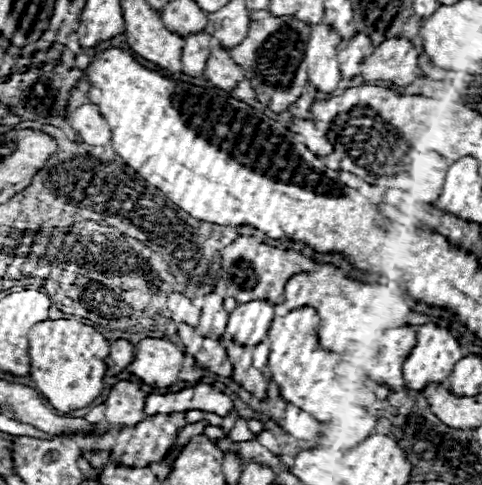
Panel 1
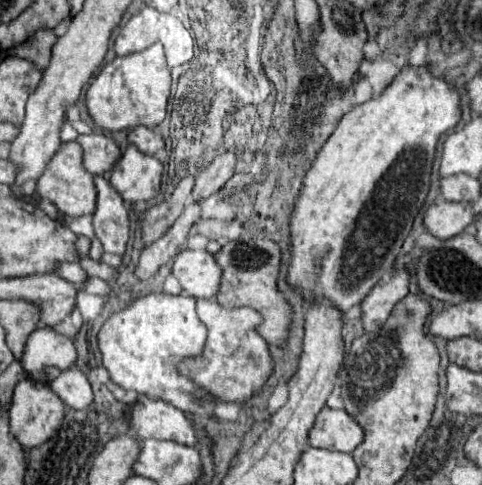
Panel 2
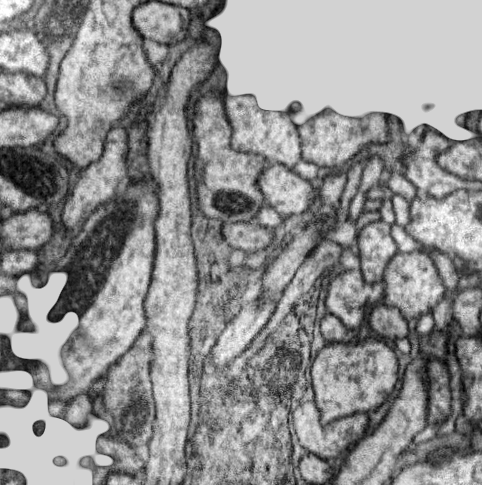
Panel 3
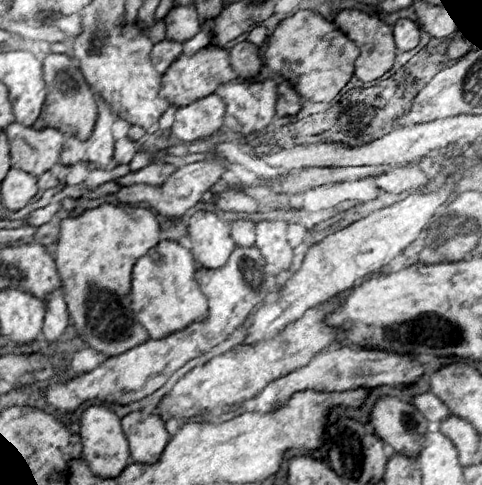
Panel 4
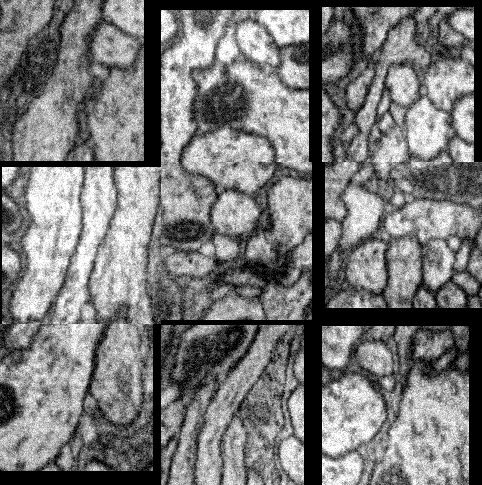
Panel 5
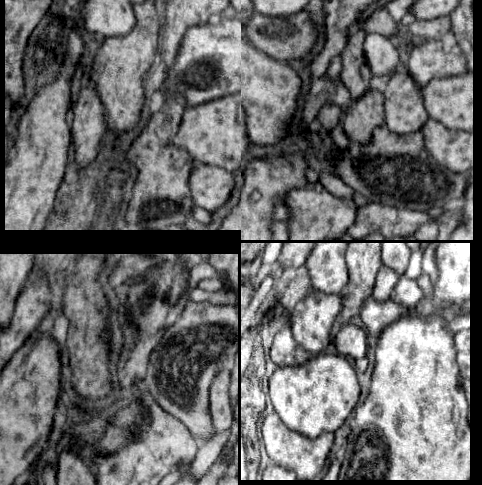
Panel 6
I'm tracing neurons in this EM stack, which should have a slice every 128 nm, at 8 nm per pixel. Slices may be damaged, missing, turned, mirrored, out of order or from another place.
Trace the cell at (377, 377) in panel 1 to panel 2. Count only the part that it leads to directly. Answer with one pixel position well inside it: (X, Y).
(153, 417)

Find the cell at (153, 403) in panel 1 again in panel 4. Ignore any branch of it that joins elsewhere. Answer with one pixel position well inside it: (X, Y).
(197, 120)

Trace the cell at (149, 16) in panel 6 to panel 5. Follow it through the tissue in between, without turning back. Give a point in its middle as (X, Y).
(118, 119)

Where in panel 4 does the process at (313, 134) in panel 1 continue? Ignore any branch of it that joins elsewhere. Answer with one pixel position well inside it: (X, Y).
(346, 367)

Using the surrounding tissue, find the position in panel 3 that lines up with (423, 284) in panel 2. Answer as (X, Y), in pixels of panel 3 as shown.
(73, 166)

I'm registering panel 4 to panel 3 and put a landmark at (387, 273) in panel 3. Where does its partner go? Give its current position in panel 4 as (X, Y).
(208, 94)

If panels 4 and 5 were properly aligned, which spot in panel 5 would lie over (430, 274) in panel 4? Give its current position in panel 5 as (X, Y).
(97, 364)

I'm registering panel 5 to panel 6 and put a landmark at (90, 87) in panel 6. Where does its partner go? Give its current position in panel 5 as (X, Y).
(87, 116)

